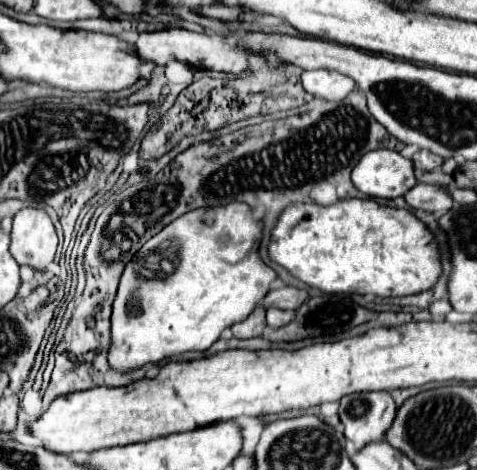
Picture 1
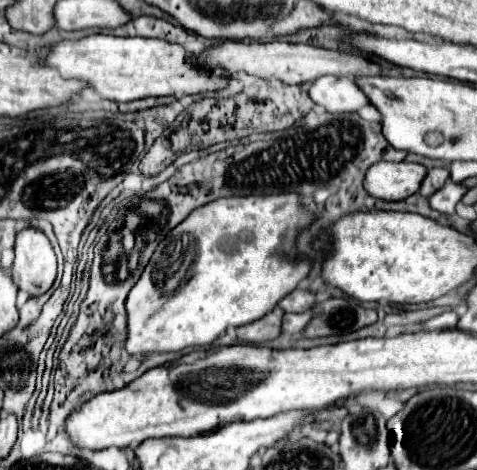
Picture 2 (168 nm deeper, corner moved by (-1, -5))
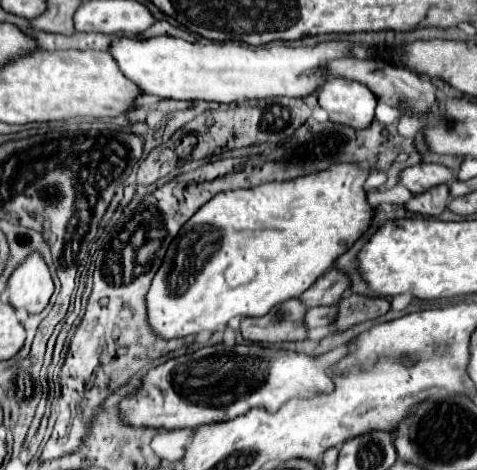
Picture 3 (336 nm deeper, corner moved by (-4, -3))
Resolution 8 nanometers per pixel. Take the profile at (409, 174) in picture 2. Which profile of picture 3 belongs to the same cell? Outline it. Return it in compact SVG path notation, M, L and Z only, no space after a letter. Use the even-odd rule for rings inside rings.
M421 163L401 173L401 185L405 185L411 193L425 193L437 185L449 185L451 181L457 181L457 175L437 163Z

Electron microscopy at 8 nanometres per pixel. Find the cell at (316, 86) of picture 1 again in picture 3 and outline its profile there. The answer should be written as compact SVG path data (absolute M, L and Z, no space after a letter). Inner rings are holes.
M333 77L319 87L319 105L329 113L331 123L363 129L375 119L377 97L363 83Z

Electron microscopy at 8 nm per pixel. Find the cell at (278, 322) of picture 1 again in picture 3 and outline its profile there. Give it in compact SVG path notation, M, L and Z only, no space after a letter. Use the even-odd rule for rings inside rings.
M337 305L333 307L311 307L305 315L305 325L313 327L329 327L337 317Z

